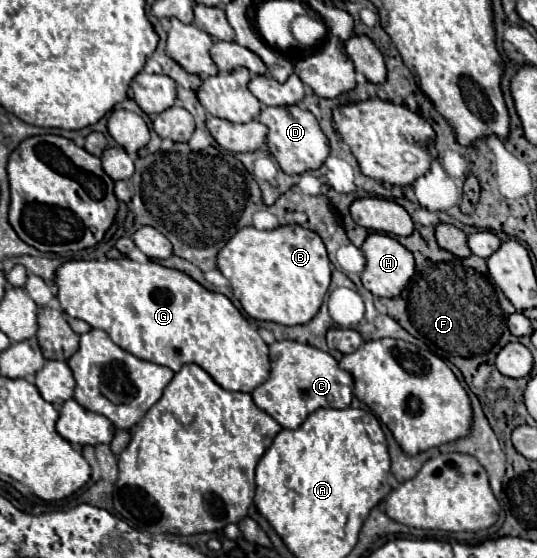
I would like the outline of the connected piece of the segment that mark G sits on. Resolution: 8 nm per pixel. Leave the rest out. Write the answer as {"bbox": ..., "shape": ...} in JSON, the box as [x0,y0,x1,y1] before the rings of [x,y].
{"bbox":[56,257,270,393],"shape":[[[128,257],[100,261],[68,261],[56,271],[58,299],[62,309],[76,319],[86,321],[90,327],[102,329],[110,339],[124,351],[152,361],[172,371],[180,371],[186,363],[200,365],[220,387],[228,391],[252,393],[270,375],[268,345],[260,339],[258,331],[242,317],[226,295],[204,289],[200,283],[190,279],[186,273],[162,267],[154,261],[136,263]]]}

